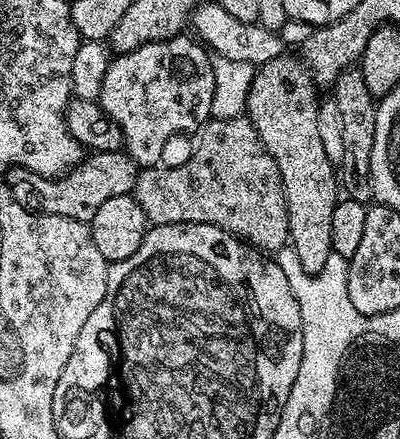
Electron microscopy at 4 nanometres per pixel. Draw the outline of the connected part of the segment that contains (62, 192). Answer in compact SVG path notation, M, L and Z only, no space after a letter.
M123 150L98 151L81 159L77 167L71 167L63 175L45 177L32 175L32 191L40 198L39 210L45 215L70 217L91 221L94 213L110 197L132 195L136 189L138 165Z

